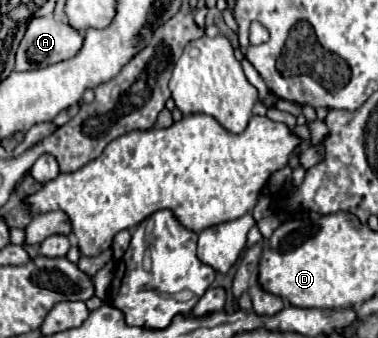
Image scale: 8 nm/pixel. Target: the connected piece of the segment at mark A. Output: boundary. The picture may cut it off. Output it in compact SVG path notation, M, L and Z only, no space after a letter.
M35 17L29 21L25 37L17 49L17 71L41 69L65 61L79 53L83 37L65 21L53 17Z

